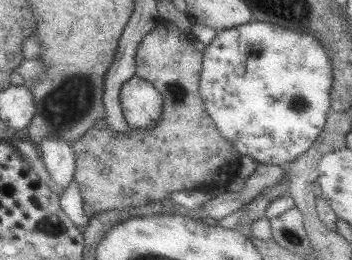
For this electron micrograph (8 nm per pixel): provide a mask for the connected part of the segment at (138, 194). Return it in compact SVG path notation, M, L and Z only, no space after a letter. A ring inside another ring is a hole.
M156 19L156 26L147 36L142 37L134 52L135 75L147 80L160 94L162 113L160 119L148 129L130 129L128 133L118 133L103 126L100 129L88 128L78 140L71 143L75 154L76 182L81 197L90 206L92 212L106 210L124 210L146 206L148 202L166 202L172 192L178 190L201 190L207 188L223 188L230 180L238 176L239 154L234 146L220 136L213 120L208 116L199 94L199 78L203 52L196 50L192 34L184 34L176 25L164 19ZM120 166L130 172L130 176L138 178L120 178Z

